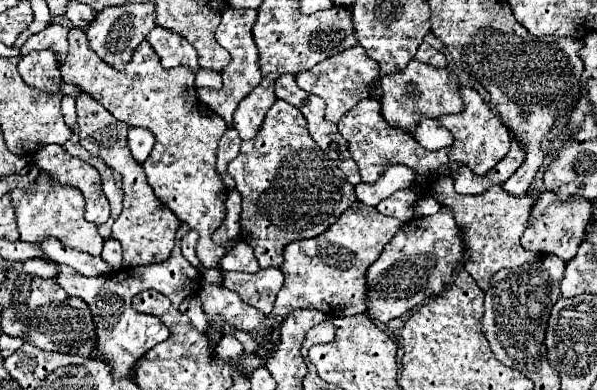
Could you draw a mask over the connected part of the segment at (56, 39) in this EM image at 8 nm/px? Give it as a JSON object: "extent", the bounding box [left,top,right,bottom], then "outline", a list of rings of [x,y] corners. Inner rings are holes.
{"extent":[21,25,67,63],"outline":[[[49,25],[47,29],[31,35],[23,47],[21,53],[29,53],[29,51],[39,51],[39,49],[53,49],[57,53],[59,63],[65,63],[67,57],[67,27],[63,25]]]}

